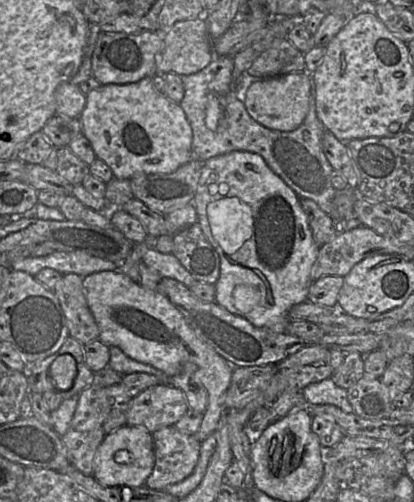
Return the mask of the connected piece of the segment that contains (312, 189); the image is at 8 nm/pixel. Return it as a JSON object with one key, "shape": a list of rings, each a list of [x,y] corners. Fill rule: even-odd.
{"shape":[[[213,50],[212,61],[202,70],[188,75],[180,75],[184,85],[184,97],[179,103],[184,110],[191,126],[193,157],[205,161],[214,156],[232,151],[249,151],[259,154],[268,167],[290,187],[299,198],[306,198],[316,203],[319,208],[329,215],[334,222],[338,221],[338,214],[334,206],[336,189],[333,188],[330,175],[334,169],[327,161],[322,149],[322,136],[325,128],[317,118],[315,110],[315,88],[310,75],[310,99],[308,113],[301,125],[293,131],[283,132],[268,129],[255,121],[247,112],[241,95],[241,88],[233,79],[234,56],[220,56]],[[224,111],[224,122],[219,124],[220,114]]]}

